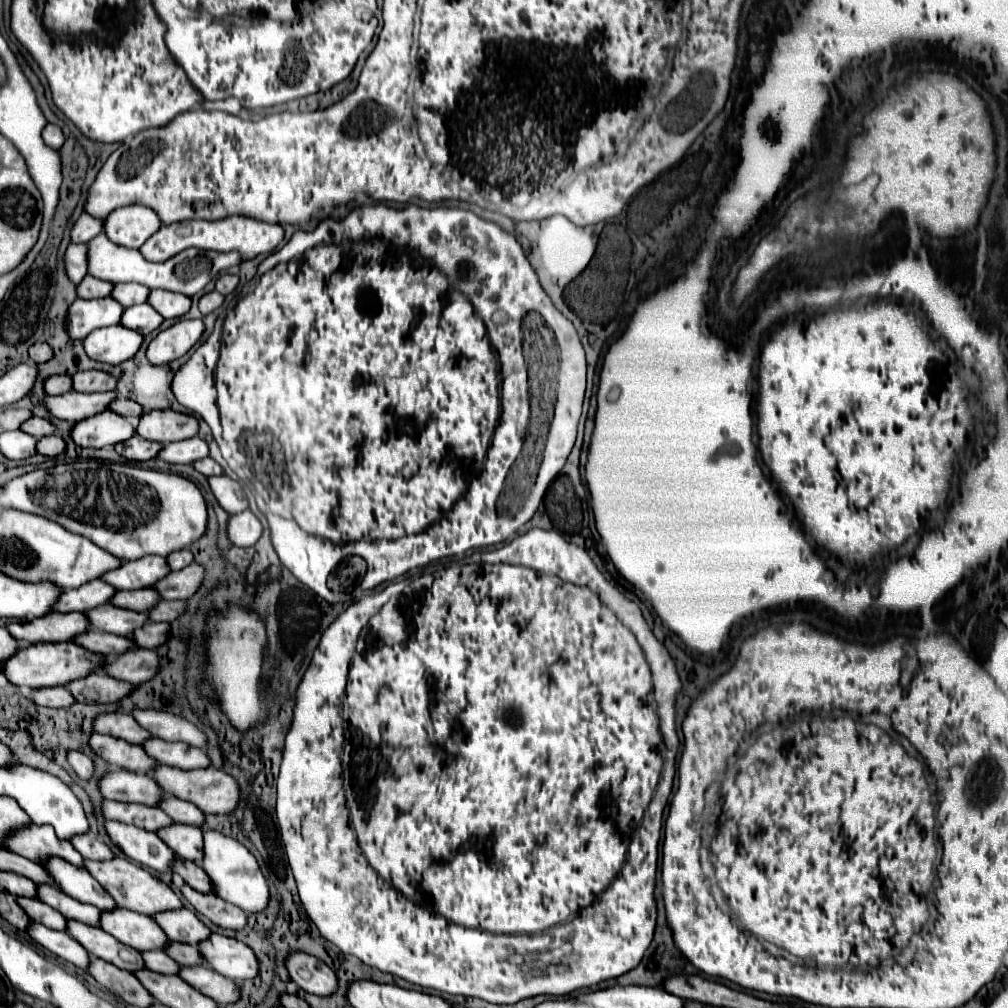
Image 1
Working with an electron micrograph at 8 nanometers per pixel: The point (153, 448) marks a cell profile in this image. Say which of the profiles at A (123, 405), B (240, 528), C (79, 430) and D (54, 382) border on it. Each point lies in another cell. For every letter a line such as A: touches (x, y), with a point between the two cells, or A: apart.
A: apart
B: apart
C: touches (124, 440)
D: apart

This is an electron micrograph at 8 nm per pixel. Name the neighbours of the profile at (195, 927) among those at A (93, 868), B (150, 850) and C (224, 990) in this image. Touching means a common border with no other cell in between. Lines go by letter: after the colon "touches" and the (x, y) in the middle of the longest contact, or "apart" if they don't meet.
A: touches (169, 910)
B: apart
C: apart

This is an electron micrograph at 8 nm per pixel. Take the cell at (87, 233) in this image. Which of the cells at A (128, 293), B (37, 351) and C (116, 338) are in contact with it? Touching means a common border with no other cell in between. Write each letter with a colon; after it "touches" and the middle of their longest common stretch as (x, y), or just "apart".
A: apart
B: apart
C: apart

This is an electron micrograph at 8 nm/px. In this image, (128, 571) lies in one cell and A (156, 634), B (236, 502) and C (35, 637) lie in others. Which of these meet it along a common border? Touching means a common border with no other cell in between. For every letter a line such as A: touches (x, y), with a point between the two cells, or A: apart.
A: apart
B: apart
C: apart

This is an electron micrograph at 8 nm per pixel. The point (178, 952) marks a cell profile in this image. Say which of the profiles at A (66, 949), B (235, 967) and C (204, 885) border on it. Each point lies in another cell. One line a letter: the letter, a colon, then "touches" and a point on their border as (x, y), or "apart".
A: apart
B: touches (201, 955)
C: apart

